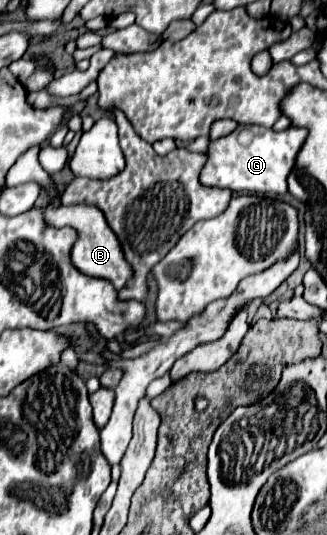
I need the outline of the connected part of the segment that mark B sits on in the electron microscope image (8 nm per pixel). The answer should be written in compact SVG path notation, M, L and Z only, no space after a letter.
M72 205L59 207L46 207L46 221L54 227L62 227L62 225L70 225L76 231L80 231L78 237L78 245L72 249L72 263L74 267L78 267L82 273L90 275L90 277L104 277L108 281L112 281L112 285L120 291L128 279L134 275L132 265L126 261L124 253L122 253L122 245L116 239L114 231L108 227L102 211L98 211L98 207L94 205Z

